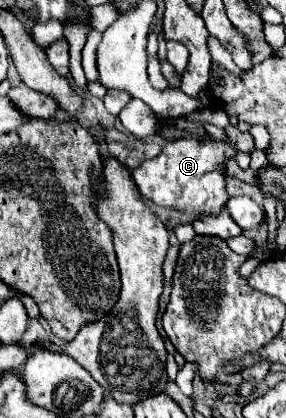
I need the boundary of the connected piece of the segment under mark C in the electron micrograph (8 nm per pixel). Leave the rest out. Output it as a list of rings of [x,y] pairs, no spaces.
[[[236,126],[226,128],[226,140],[200,140],[198,136],[168,140],[156,158],[144,160],[138,168],[132,168],[132,180],[140,194],[158,206],[186,214],[218,216],[228,202],[224,162],[234,158],[238,152],[252,154],[254,138],[250,132],[240,132]]]

